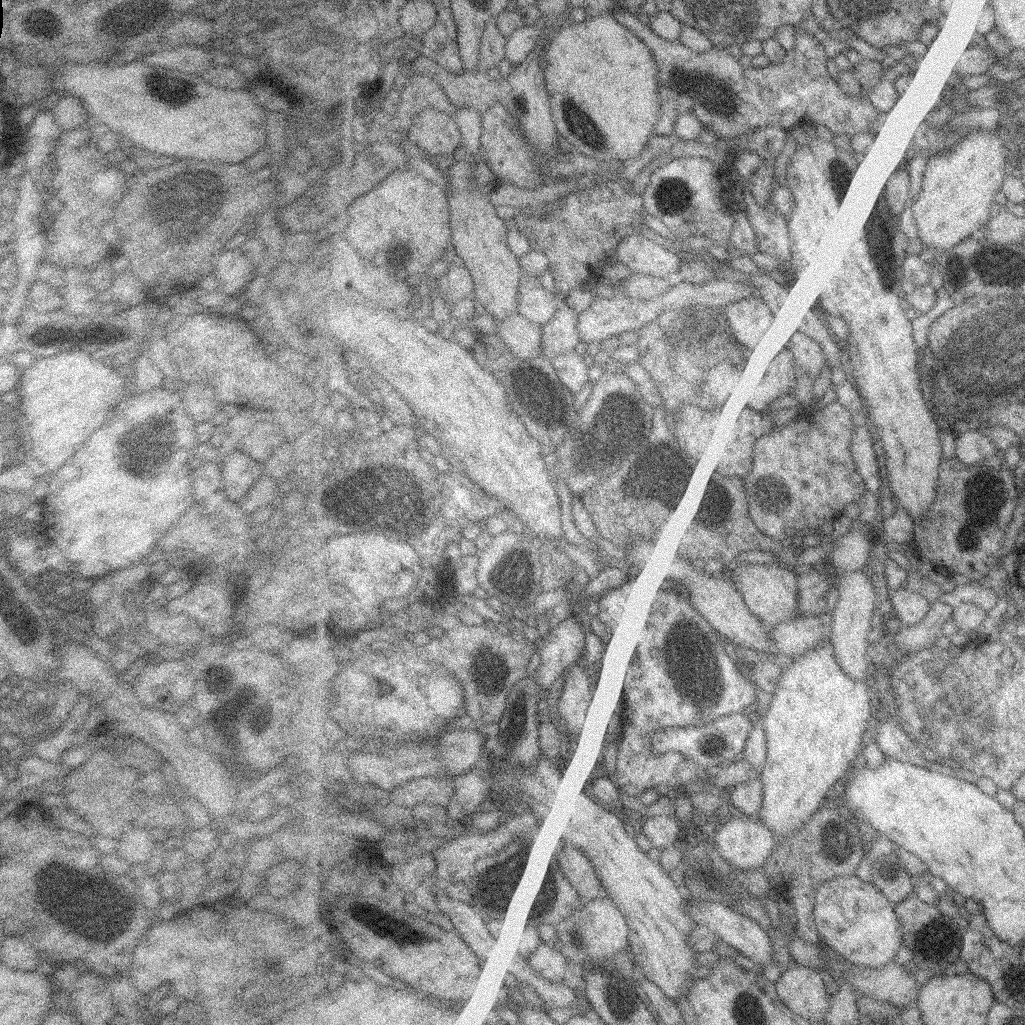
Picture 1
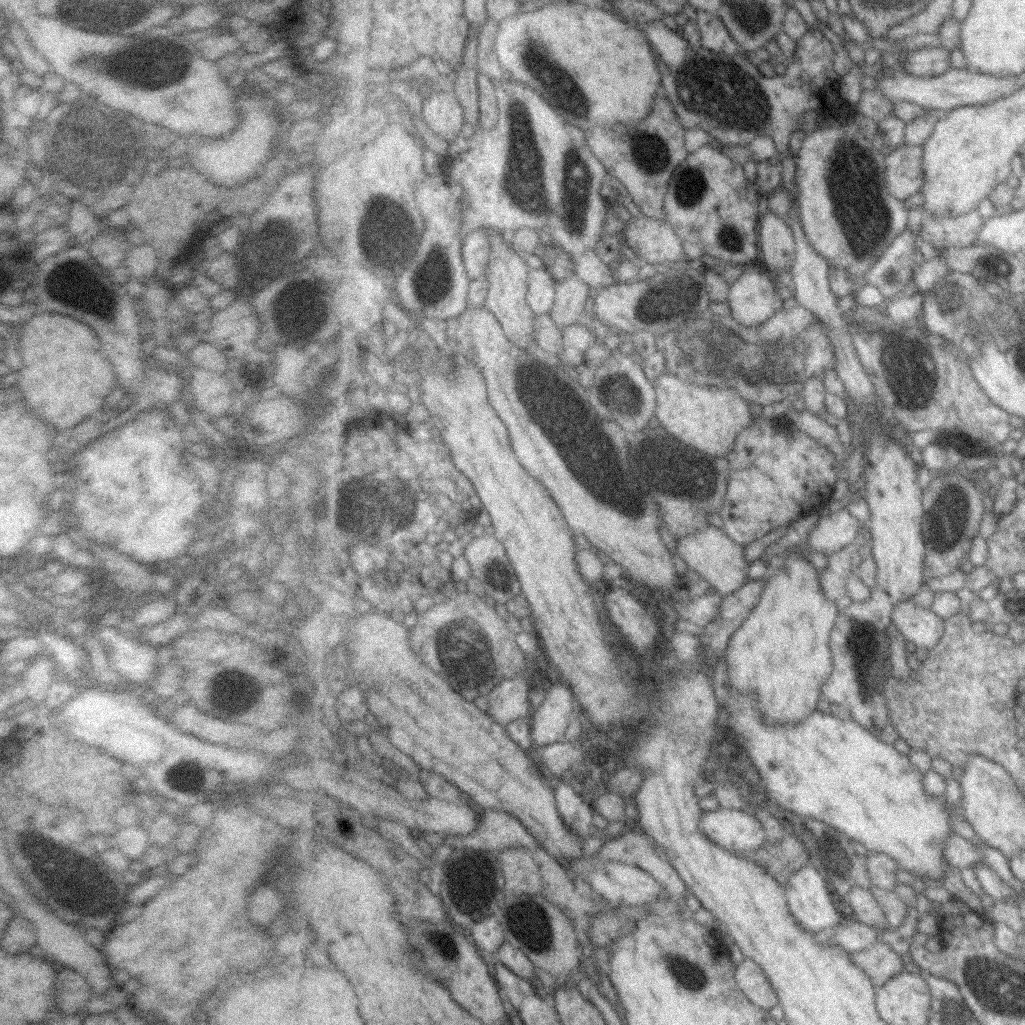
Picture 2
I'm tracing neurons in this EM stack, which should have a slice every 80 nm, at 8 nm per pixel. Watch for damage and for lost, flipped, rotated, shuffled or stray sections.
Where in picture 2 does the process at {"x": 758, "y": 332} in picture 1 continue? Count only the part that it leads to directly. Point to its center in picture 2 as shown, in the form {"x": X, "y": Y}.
{"x": 753, "y": 300}

